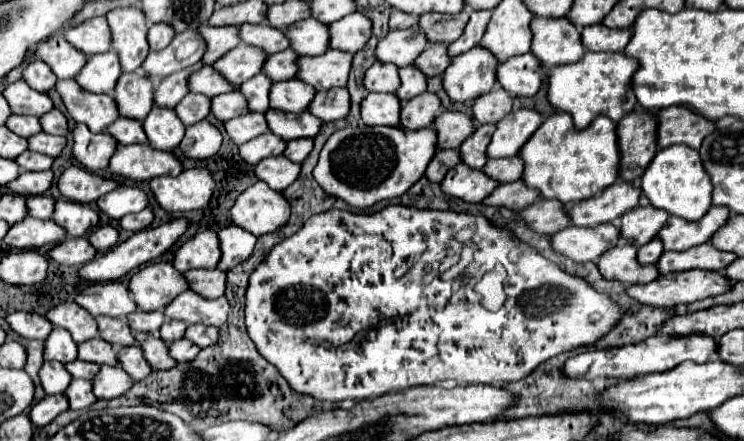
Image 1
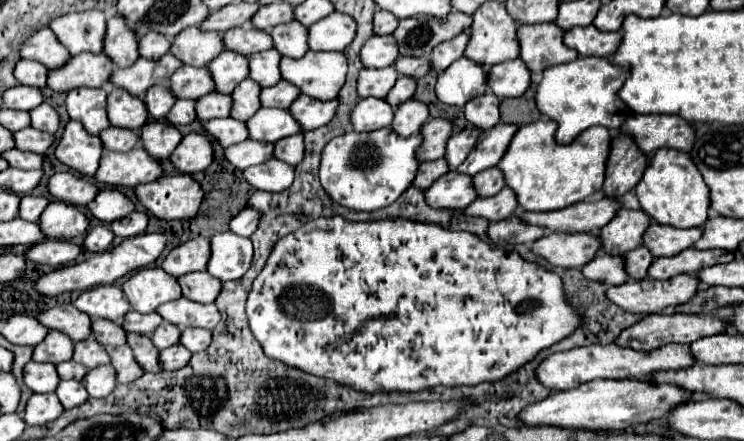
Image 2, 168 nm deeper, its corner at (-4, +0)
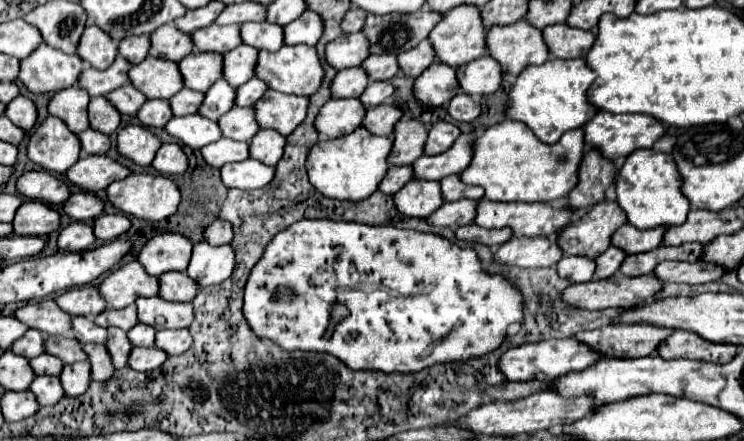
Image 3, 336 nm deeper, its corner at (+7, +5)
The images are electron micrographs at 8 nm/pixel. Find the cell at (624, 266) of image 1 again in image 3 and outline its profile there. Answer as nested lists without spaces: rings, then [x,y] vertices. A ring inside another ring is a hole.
[[[563,257],[561,263],[557,263],[557,273],[565,279],[569,279],[571,283],[585,283],[589,279],[593,279],[595,275],[595,261],[589,257]]]

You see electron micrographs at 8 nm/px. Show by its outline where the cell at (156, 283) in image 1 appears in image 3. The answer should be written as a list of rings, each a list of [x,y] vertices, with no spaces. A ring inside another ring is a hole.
[[[131,261],[109,273],[99,285],[99,291],[109,307],[123,309],[135,303],[139,297],[159,295],[159,279],[149,275],[139,261]]]

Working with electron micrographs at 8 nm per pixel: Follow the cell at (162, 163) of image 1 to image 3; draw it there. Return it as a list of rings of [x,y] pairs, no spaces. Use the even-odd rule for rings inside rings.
[[[83,155],[69,171],[67,179],[79,185],[85,191],[103,191],[113,181],[125,179],[131,175],[131,169],[119,161],[113,161],[107,155]]]

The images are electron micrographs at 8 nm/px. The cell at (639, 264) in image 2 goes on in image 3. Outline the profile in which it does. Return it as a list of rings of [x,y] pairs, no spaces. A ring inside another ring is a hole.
[[[611,245],[601,257],[595,259],[597,263],[597,273],[595,273],[595,279],[605,279],[605,277],[611,277],[619,271],[621,263],[625,261],[627,253],[615,245]]]

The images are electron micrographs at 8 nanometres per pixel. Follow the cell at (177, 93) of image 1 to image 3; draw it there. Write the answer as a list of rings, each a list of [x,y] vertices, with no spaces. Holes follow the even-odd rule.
[[[131,83],[123,85],[121,89],[115,89],[113,93],[105,95],[105,97],[107,97],[107,99],[111,101],[111,105],[115,105],[123,115],[137,115],[139,109],[143,107],[143,103],[147,101],[147,97],[145,97],[139,89],[135,89]]]

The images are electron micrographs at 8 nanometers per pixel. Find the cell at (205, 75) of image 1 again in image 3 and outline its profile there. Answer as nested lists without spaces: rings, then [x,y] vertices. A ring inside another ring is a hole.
[[[147,57],[129,71],[131,83],[149,99],[171,99],[183,89],[183,75],[173,61]]]

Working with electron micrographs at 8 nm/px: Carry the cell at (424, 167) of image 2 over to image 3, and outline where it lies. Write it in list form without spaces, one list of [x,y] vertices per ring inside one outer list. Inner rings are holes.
[[[391,167],[385,175],[385,179],[381,181],[379,185],[379,191],[383,193],[389,193],[389,195],[395,195],[407,181],[413,179],[413,167]]]

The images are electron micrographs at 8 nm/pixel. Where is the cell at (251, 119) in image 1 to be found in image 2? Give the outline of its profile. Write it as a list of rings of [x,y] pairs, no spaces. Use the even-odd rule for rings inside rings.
[[[234,118],[208,120],[208,122],[202,122],[202,128],[206,130],[206,134],[216,138],[222,148],[228,148],[232,144],[244,142],[248,138],[248,130],[246,130],[244,122],[238,122]]]

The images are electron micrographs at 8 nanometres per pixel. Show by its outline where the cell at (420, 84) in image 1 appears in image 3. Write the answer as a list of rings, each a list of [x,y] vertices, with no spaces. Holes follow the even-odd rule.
[[[373,81],[373,83],[367,85],[361,101],[363,101],[363,105],[365,105],[367,109],[369,109],[369,107],[377,107],[377,105],[381,105],[381,103],[391,101],[393,91],[395,91],[395,89],[393,89],[391,81]]]

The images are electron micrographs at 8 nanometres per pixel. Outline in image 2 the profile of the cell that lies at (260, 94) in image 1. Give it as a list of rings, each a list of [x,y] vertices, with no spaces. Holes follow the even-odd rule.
[[[246,78],[232,92],[232,118],[246,122],[260,108],[260,86]]]

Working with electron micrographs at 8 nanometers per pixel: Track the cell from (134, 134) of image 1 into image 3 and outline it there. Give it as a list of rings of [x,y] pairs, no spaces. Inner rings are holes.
[[[87,129],[87,131],[79,133],[79,141],[81,141],[83,153],[89,153],[89,155],[105,155],[111,147],[109,135],[99,133],[95,129]]]

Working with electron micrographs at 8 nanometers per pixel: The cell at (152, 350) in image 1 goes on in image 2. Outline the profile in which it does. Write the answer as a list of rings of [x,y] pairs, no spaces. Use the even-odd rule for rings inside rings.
[[[128,334],[128,342],[126,344],[132,348],[134,358],[136,358],[136,362],[140,364],[140,368],[144,372],[160,372],[162,370],[160,360],[158,360],[158,350],[154,348],[154,344],[150,342],[148,336]]]

